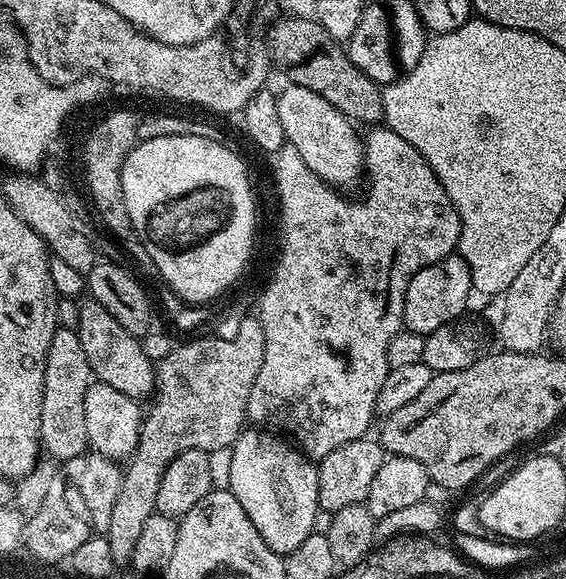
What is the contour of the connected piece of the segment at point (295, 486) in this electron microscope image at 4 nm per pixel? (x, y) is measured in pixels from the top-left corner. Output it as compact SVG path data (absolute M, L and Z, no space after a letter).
M268 429L241 431L231 449L230 485L227 490L231 491L234 497L238 497L238 505L242 505L242 509L246 509L246 517L250 517L250 521L254 521L254 529L258 529L258 533L262 533L262 541L266 541L266 545L270 545L270 549L274 549L274 553L286 557L291 551L298 549L298 545L302 545L302 541L306 541L306 537L310 537L314 533L316 513L320 510L317 464L309 459L303 451L293 446L287 438Z

